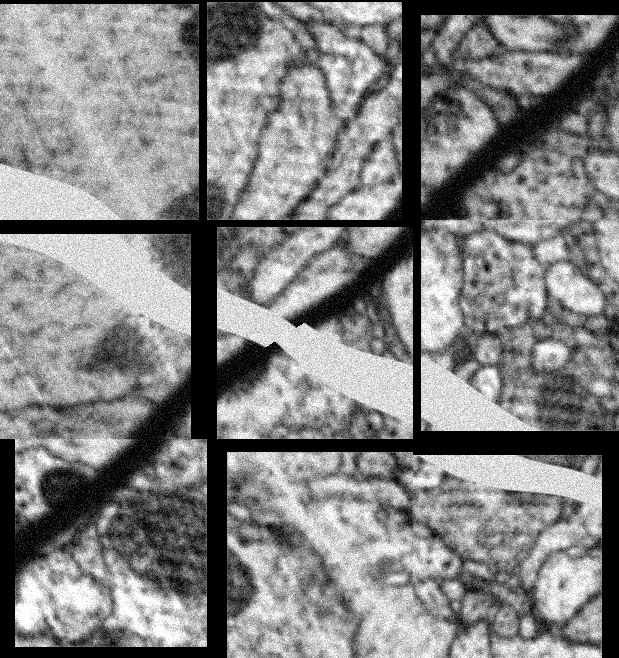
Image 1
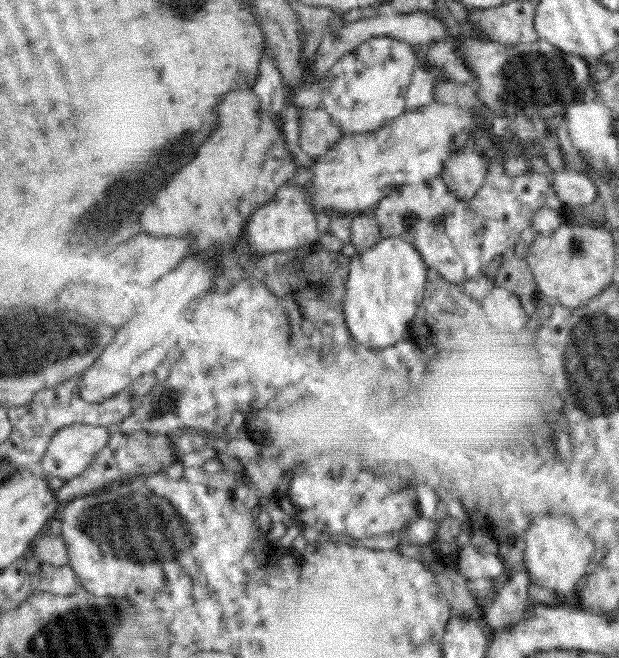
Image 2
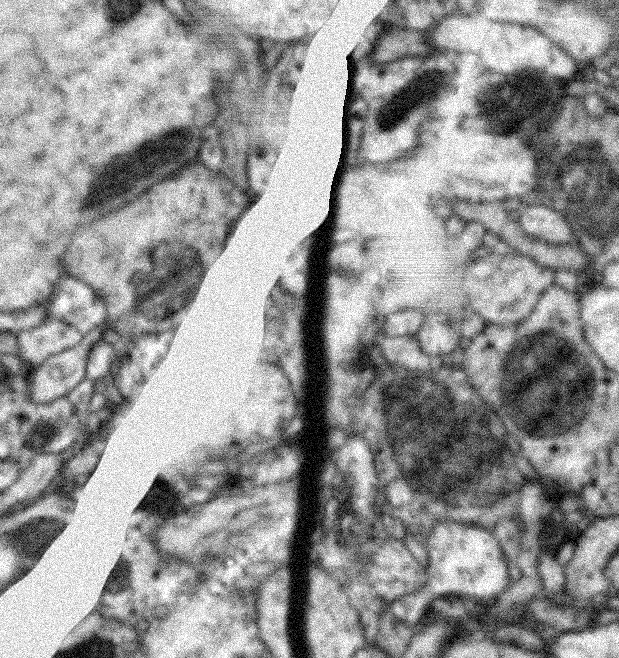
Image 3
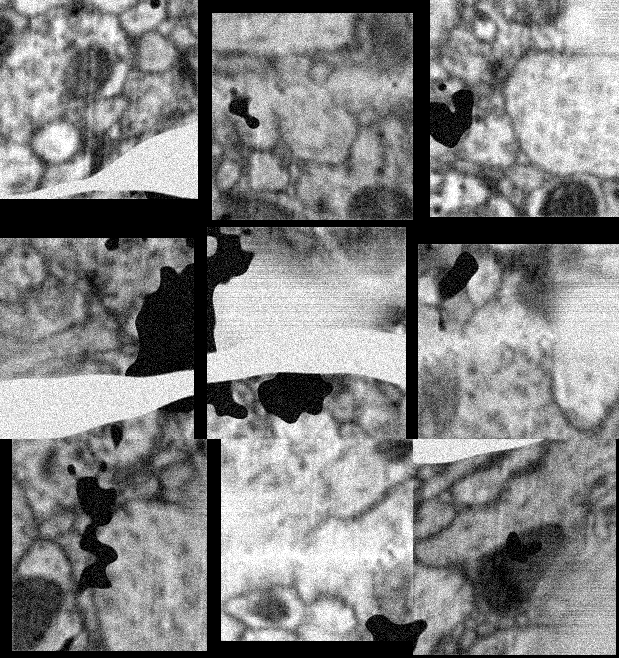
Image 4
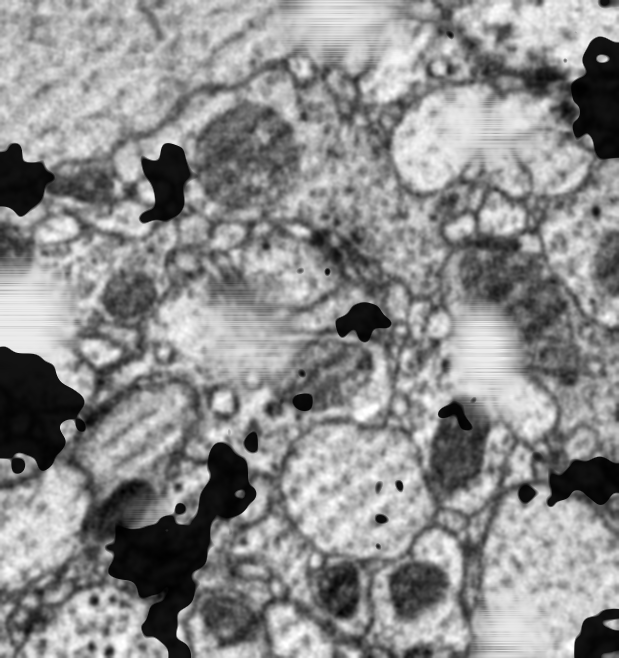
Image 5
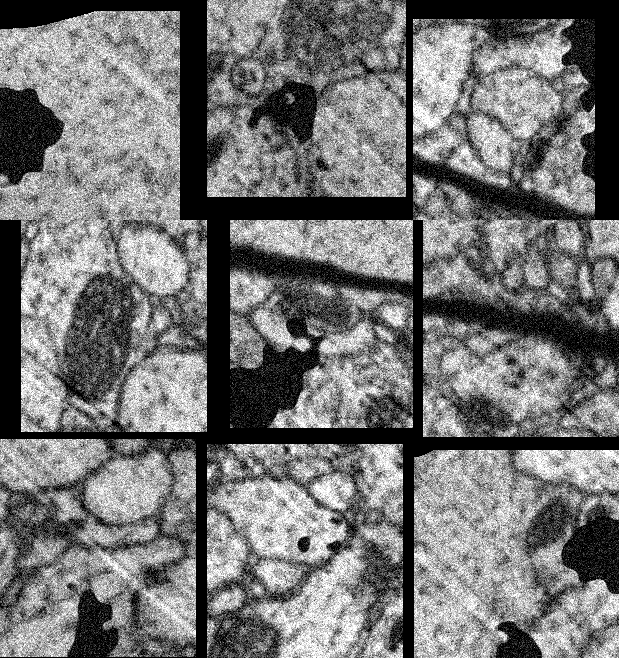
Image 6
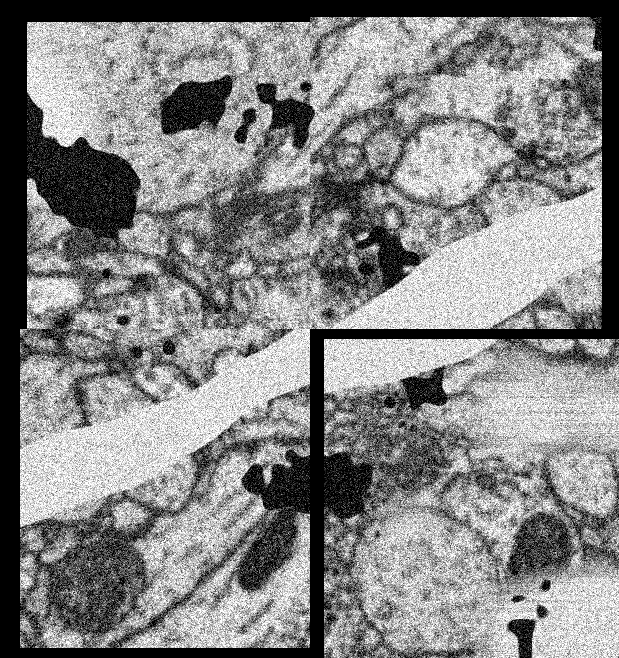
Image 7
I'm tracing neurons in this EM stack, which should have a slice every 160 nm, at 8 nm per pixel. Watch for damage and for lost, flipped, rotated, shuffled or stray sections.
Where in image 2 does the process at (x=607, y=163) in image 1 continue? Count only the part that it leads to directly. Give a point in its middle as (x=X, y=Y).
(x=575, y=191)

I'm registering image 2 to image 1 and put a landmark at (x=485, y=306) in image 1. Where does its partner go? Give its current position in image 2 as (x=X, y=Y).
(x=428, y=330)

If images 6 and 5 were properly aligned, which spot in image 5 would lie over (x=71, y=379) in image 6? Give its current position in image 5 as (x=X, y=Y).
(x=431, y=484)

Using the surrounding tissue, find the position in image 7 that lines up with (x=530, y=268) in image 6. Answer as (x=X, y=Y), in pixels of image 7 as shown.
(x=312, y=150)

